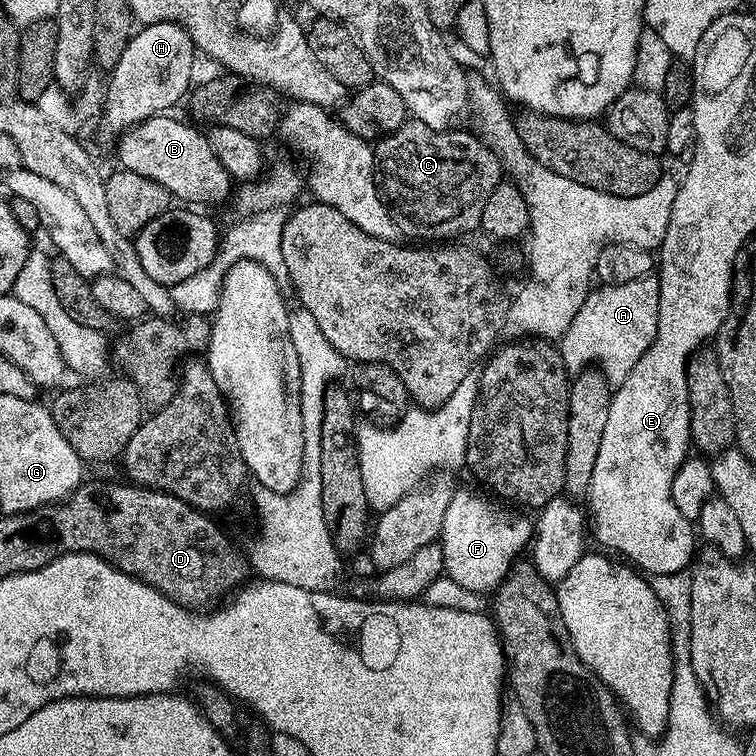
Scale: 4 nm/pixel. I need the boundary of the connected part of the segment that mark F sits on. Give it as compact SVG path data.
M453 491L450 506L446 506L446 514L442 518L438 541L444 556L444 575L466 590L479 594L495 593L509 579L512 563L523 552L525 555L534 535L531 519L527 520L516 512L507 512L503 503L489 499L476 492Z

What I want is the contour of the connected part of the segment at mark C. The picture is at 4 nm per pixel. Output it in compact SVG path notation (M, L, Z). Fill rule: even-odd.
M408 118L393 132L381 135L375 141L378 187L401 233L421 236L424 242L444 242L447 236L475 233L479 229L482 206L486 206L490 190L502 182L500 162L479 135L456 131L439 132L421 120Z

